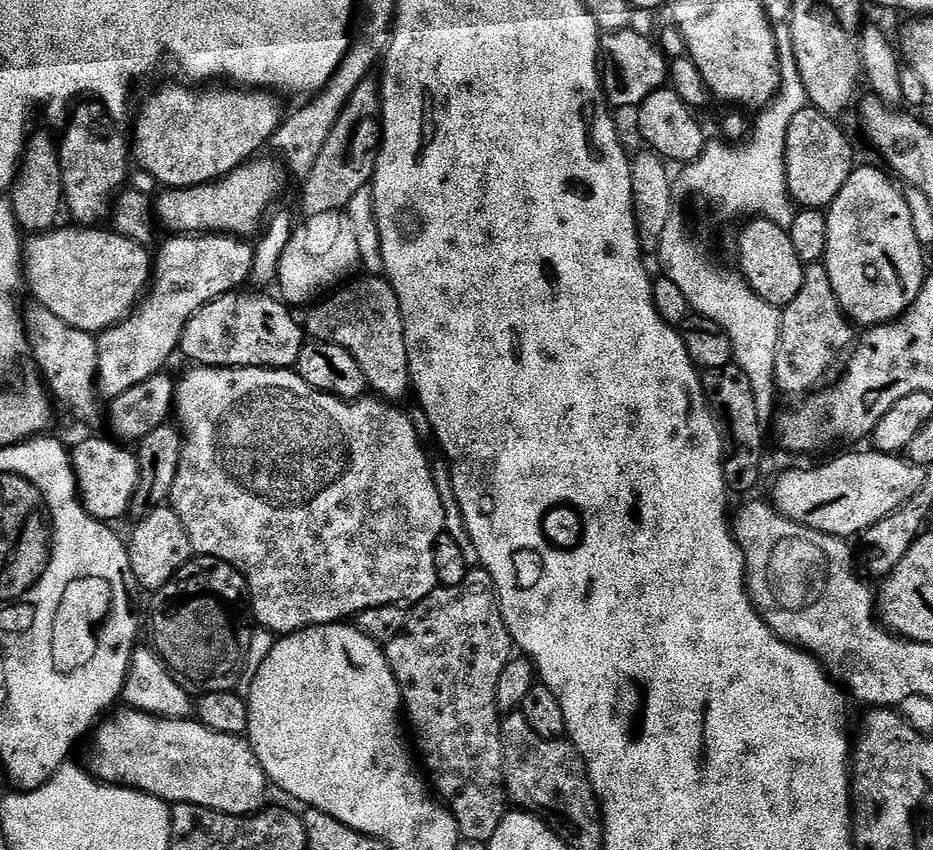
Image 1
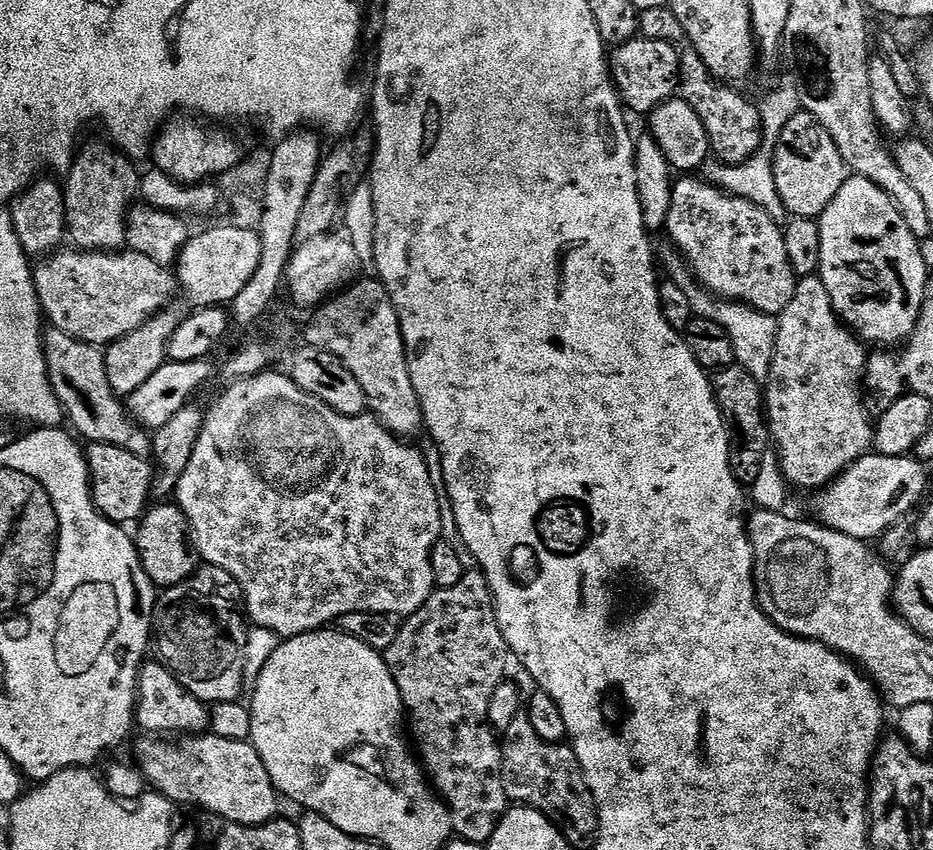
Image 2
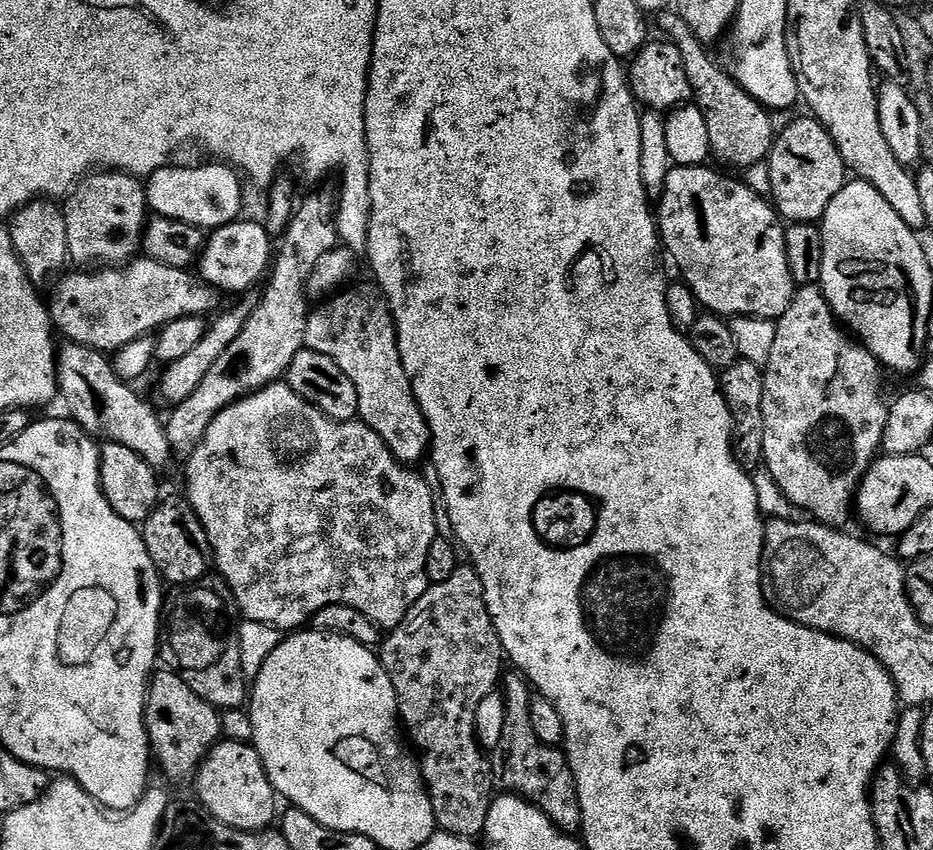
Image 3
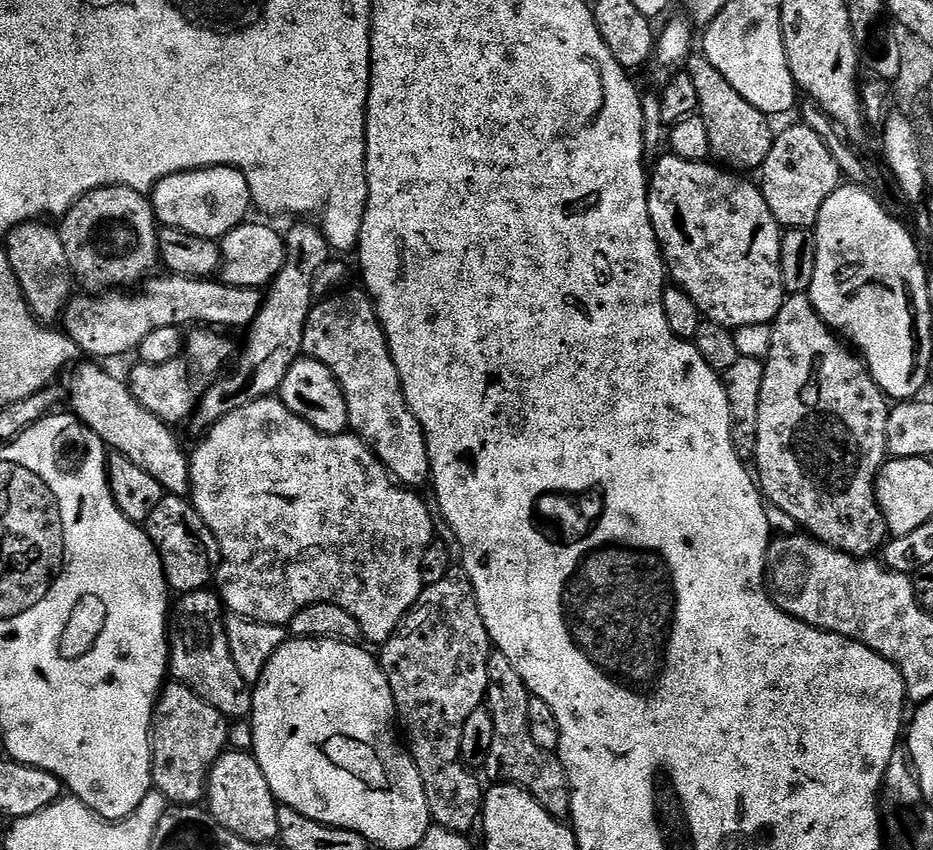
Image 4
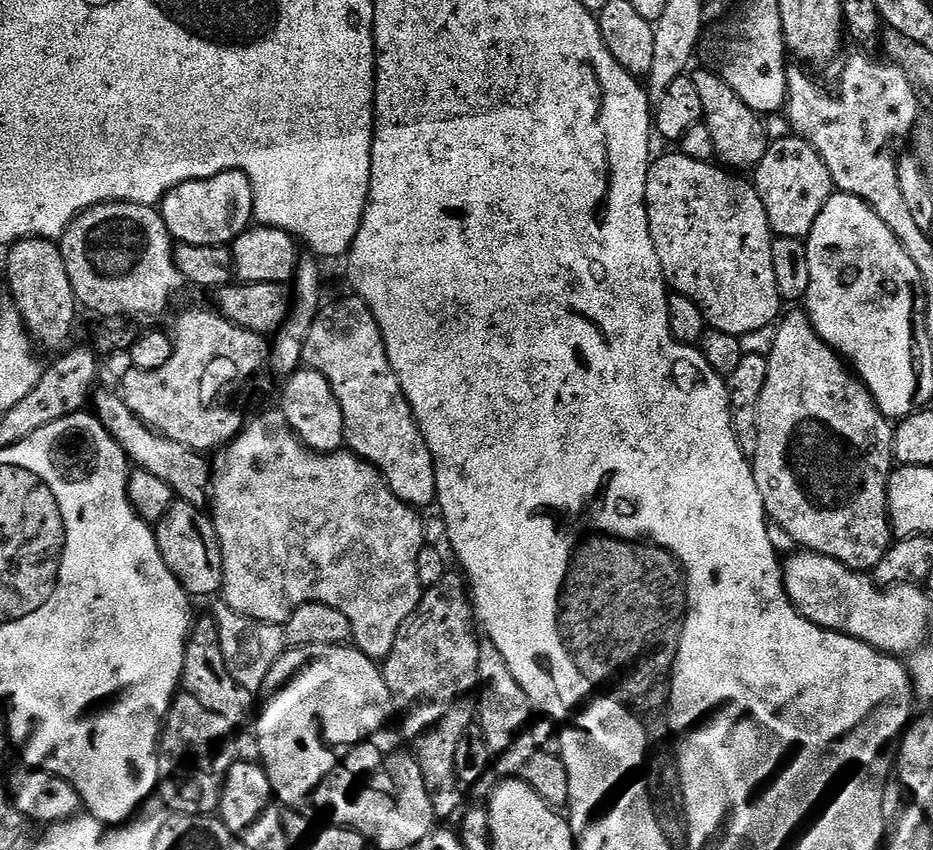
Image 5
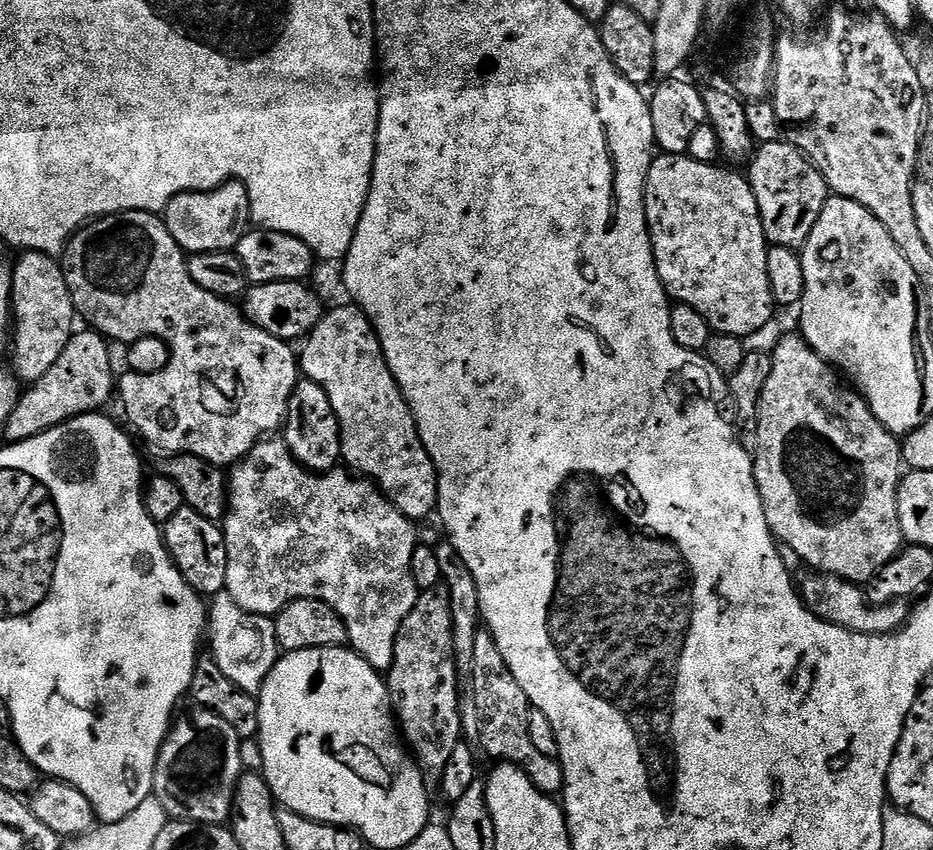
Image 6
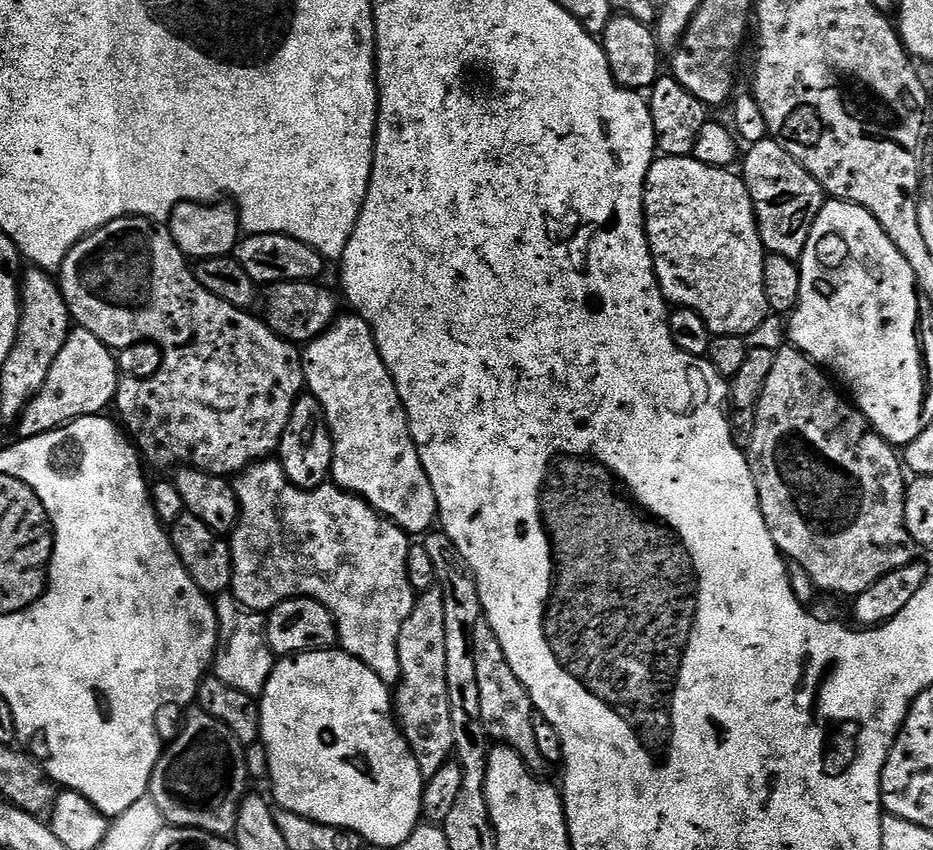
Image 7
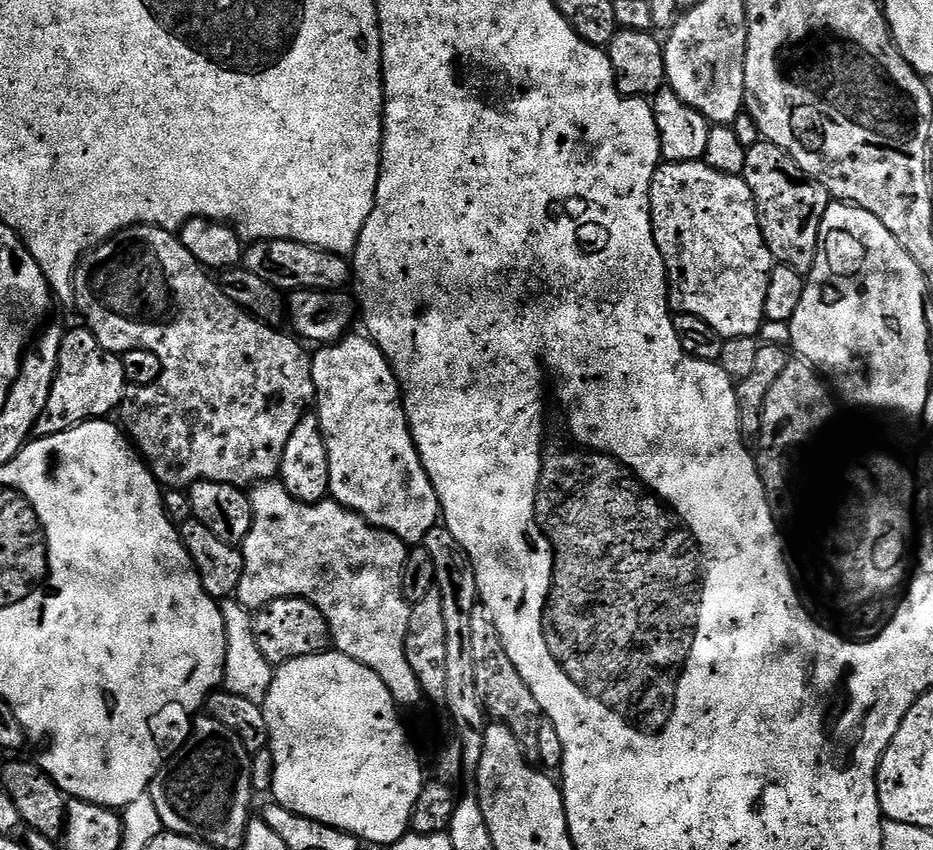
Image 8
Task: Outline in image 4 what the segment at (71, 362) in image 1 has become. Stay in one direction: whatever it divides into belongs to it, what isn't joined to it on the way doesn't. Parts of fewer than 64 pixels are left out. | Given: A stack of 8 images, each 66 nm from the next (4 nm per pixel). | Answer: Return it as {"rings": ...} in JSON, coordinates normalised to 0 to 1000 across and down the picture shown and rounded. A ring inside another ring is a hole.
{"rings":[[[103,426],[90,427],[87,427],[80,434],[80,436],[83,435],[81,444],[77,447],[76,484],[88,498],[96,501],[96,506],[101,506],[101,511],[105,511],[105,515],[109,515],[111,524],[119,528],[121,533],[139,539],[139,544],[144,544],[144,548],[152,548],[152,553],[156,553],[156,558],[161,558],[165,562],[165,567],[169,567],[176,573],[179,582],[200,585],[206,576],[206,548],[203,533],[200,531],[197,533],[193,528],[193,518],[184,509],[188,507],[174,492],[159,482],[145,467],[140,456],[132,446],[129,448],[126,444],[119,442],[111,434],[115,432]]]}

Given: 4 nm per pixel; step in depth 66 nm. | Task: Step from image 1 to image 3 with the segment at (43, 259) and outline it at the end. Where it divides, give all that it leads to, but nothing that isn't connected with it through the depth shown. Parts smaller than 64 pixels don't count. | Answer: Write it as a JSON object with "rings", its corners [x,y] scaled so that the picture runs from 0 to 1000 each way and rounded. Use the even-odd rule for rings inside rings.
{"rings":[[[147,304],[123,315],[81,319],[86,320],[74,319],[65,324],[55,340],[57,344],[56,353],[54,348],[54,366],[57,382],[70,401],[87,405],[113,416],[123,416],[139,402],[153,400],[170,392],[171,387],[184,376],[200,372],[219,374],[222,373],[222,367],[230,368],[237,361],[235,360],[238,353],[237,345],[220,334],[205,319],[174,313],[174,308],[165,308],[158,304]]]}

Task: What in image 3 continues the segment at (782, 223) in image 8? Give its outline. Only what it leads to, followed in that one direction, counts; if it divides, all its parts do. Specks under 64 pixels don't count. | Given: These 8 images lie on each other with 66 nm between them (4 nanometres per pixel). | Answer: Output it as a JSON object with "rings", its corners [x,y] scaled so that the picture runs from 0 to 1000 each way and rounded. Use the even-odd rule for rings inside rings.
{"rings":[[[862,134],[859,141],[847,142],[840,152],[835,152],[821,192],[830,244],[841,260],[851,264],[882,260],[890,238],[894,238],[907,215],[905,187],[898,172],[887,154],[866,134]]]}

